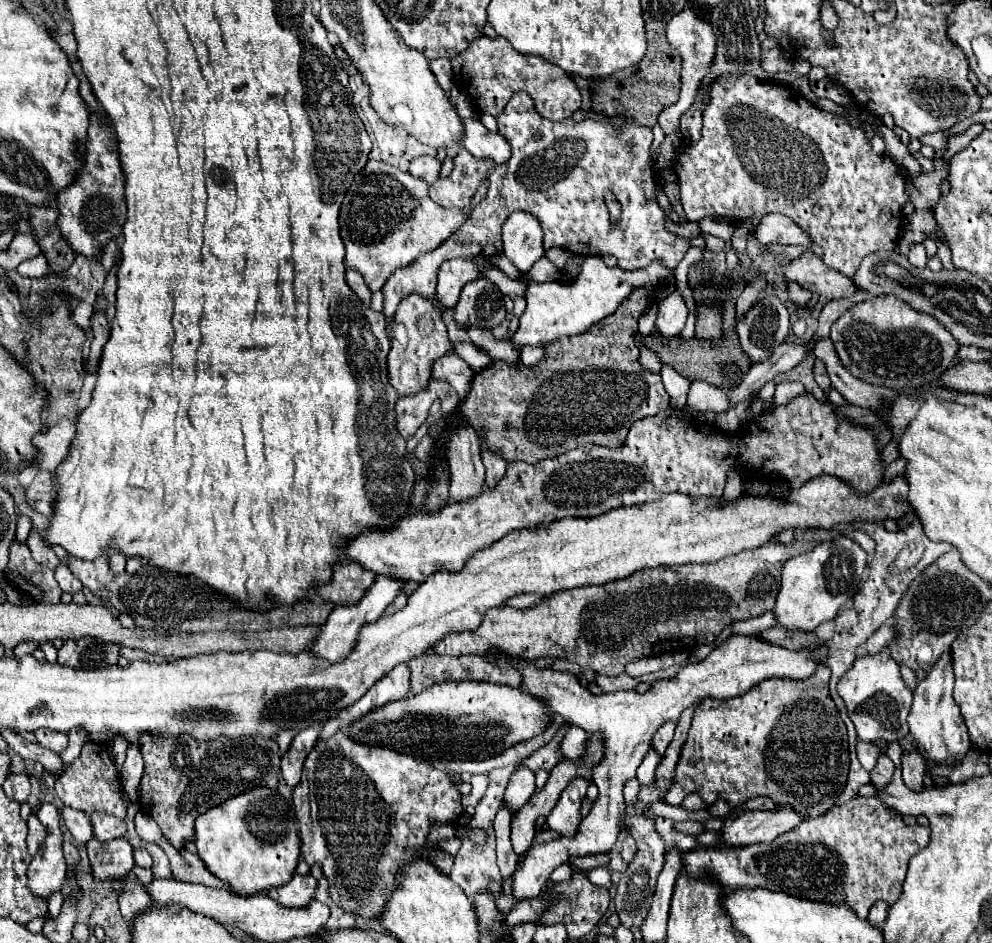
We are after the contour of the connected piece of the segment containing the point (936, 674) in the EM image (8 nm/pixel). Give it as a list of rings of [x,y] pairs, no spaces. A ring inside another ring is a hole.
[[[944,651],[940,655],[940,659],[934,663],[934,667],[928,671],[928,675],[918,681],[918,685],[914,689],[914,703],[912,703],[912,709],[908,715],[910,735],[916,739],[918,753],[922,757],[938,761],[938,763],[962,759],[972,745],[970,737],[968,737],[968,729],[966,729],[962,713],[960,713],[960,707],[956,705],[956,701],[952,697],[952,689],[954,689],[952,655],[950,655],[950,651]]]

